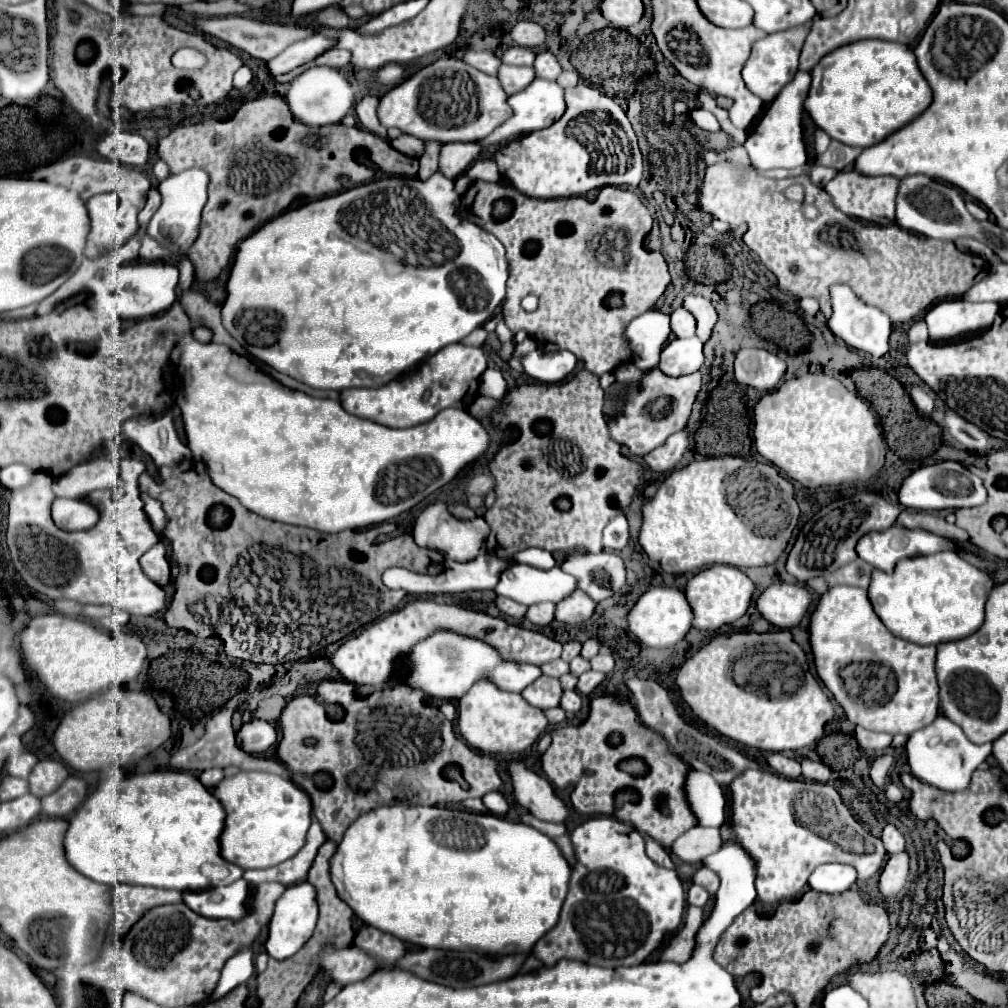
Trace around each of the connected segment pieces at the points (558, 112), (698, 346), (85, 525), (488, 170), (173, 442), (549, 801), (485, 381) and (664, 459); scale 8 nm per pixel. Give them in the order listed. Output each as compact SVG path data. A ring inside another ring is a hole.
M534 79L534 83L530 83L530 87L526 87L518 95L512 95L508 101L510 101L510 107L514 109L514 115L504 125L500 125L490 135L490 139L480 141L480 145L500 145L508 139L518 137L518 135L524 135L524 133L530 133L536 129L546 129L546 127L550 127L550 123L556 123L566 113L564 89L558 83L546 81L546 79Z
M671 333L669 338L658 363L660 371L664 371L670 377L680 377L686 373L694 373L704 365L704 343L697 335L676 337Z
M56 499L52 519L62 531L86 531L98 523L98 511L84 499Z
M480 159L476 161L468 171L466 175L472 179L472 181L478 181L478 179L484 179L484 181L498 181L500 179L500 173L498 173L498 167L492 159Z
M166 411L158 417L140 417L140 419L128 419L122 425L122 433L116 439L140 443L142 451L146 451L157 467L178 465L184 459L192 459L190 449L178 439L174 423L172 423L172 411Z
M510 763L510 775L514 783L516 801L526 807L534 817L548 823L566 823L570 817L568 805L554 795L550 783L530 769L524 763Z
M486 369L481 376L478 393L501 400L507 393L508 385L500 369Z
M682 429L682 431L674 433L662 447L650 451L644 457L644 461L656 473L670 473L678 465L678 461L682 459L686 447L688 447L688 431Z

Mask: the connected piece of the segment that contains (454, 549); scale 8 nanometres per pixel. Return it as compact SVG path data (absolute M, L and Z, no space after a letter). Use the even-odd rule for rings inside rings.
M434 503L434 505L426 507L426 509L418 515L412 535L414 535L414 541L416 541L420 547L440 551L440 553L444 553L448 559L466 563L466 561L472 561L472 559L478 557L478 553L482 551L482 547L484 547L484 543L486 543L486 537L490 535L490 527L488 527L488 523L486 523L485 519L481 516L477 516L471 521L458 521L456 517L452 517L452 515L448 513L448 509L446 509L444 503Z

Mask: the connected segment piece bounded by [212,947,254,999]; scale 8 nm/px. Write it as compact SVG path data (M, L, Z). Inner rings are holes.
M244 947L244 951L230 957L222 969L222 977L218 987L212 993L212 999L220 999L230 993L234 987L246 983L254 973L254 951L252 947Z

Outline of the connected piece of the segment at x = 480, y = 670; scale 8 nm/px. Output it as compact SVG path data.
M450 631L436 633L432 637L428 637L426 641L418 643L410 651L410 655L408 655L410 673L408 673L406 683L410 687L426 691L430 697L460 699L478 677L488 677L490 681L494 681L504 691L522 693L530 683L534 683L542 675L540 667L502 661L498 657L498 653L490 651L490 649L492 649L490 645L486 645L486 643L482 643L478 639L454 635Z

